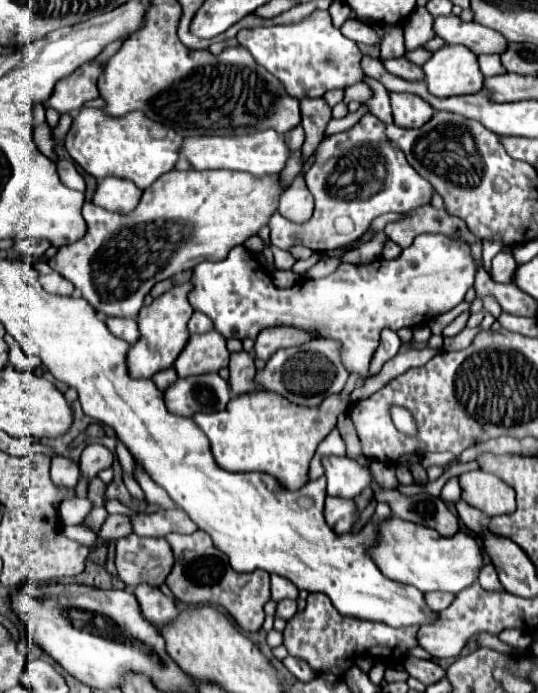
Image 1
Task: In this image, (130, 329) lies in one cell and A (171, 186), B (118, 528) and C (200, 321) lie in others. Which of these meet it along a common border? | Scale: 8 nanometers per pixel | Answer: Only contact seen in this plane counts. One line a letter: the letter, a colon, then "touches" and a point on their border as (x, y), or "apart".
A: touches (120, 317)
B: apart
C: apart

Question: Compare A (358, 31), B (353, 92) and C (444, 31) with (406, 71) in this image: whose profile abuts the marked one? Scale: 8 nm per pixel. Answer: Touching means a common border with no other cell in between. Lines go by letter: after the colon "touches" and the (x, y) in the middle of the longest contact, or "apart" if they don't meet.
A: apart
B: apart
C: apart

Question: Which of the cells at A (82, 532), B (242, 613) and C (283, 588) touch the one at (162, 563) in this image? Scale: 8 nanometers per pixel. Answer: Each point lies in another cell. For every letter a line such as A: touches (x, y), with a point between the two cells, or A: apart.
A: apart
B: touches (173, 557)
C: apart

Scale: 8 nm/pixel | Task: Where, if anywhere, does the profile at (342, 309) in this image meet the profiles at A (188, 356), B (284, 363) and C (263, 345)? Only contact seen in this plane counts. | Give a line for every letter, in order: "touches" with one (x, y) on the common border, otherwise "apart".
A: touches (220, 333)
B: touches (338, 348)
C: touches (288, 326)

